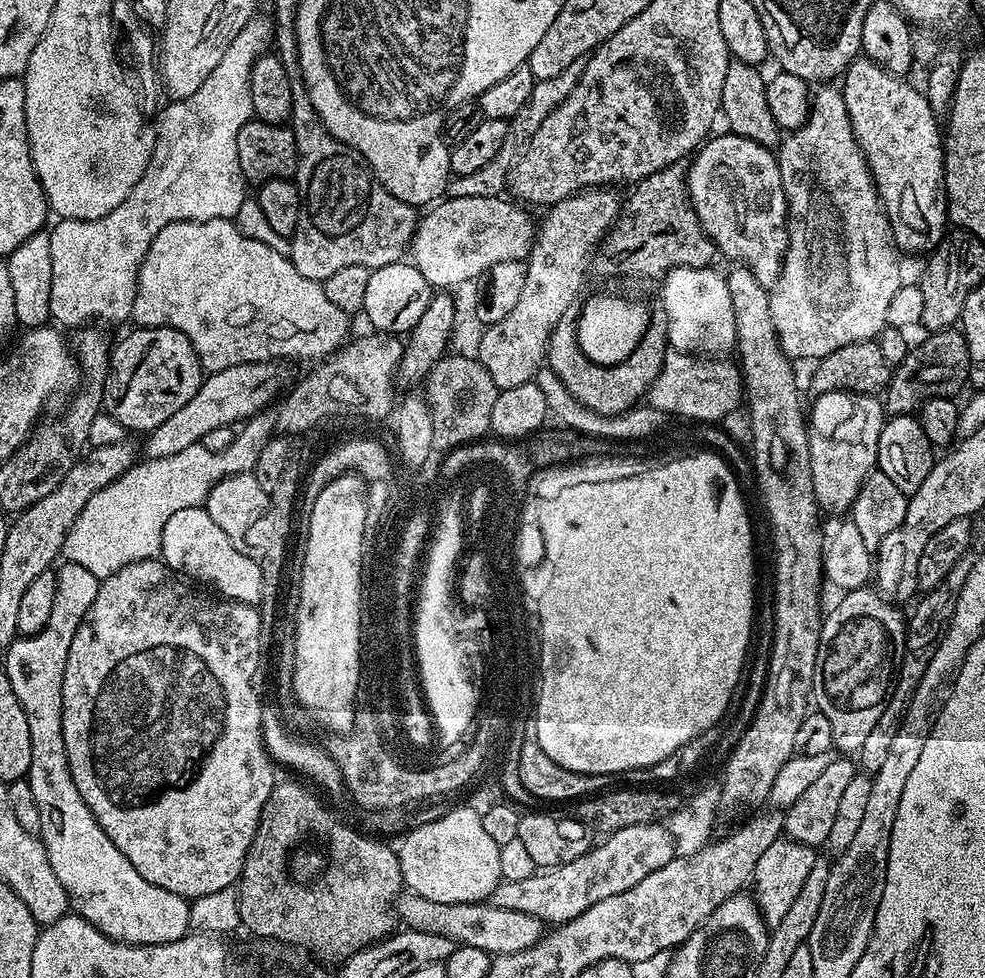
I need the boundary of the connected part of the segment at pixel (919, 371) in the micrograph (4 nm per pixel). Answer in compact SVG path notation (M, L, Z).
M955 327L944 328L938 332L925 335L926 338L920 345L913 347L906 354L906 358L901 364L895 365L894 371L888 377L888 387L883 389L882 403L885 413L892 416L906 416L915 413L921 404L935 396L955 397L956 391L963 384L969 383L968 378L968 340L963 331Z

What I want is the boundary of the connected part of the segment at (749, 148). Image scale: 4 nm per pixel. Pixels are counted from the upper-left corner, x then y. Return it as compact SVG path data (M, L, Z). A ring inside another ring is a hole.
M713 135L705 140L691 157L692 165L689 163L686 168L688 197L692 199L692 208L700 220L702 230L715 242L717 253L724 254L727 248L740 248L743 267L749 268L758 282L770 290L780 276L788 249L788 203L780 181L780 166L777 157L758 142L741 136L723 135Z

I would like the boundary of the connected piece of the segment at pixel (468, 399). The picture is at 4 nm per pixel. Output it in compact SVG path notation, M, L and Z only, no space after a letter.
M453 354L444 355L430 370L422 388L423 395L428 398L434 422L435 447L451 450L487 437L490 432L490 410L494 410L497 391L494 378L486 374L479 360Z

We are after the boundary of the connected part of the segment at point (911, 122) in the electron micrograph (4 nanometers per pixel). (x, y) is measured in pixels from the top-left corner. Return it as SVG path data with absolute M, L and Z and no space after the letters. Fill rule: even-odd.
M857 58L844 71L842 91L846 114L854 130L854 138L868 159L868 169L880 196L880 206L888 215L888 225L892 228L892 240L897 249L904 252L928 254L946 235L949 227L948 200L944 197L944 147L942 128L936 125L937 113L933 112L925 93L918 87L911 88L907 79L887 72L882 66L867 58Z

